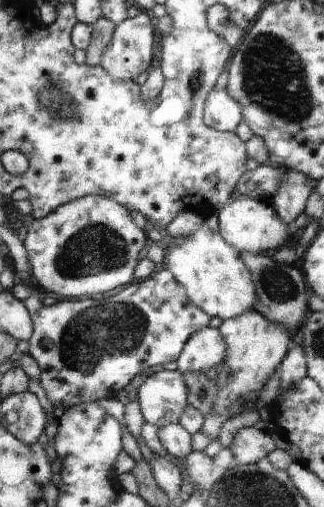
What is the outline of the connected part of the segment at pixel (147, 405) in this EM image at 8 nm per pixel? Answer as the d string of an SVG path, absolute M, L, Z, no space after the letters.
M160 369L160 371L148 376L136 391L145 421L156 425L158 429L168 425L168 423L178 423L178 419L188 403L188 389L186 389L184 377L178 370Z

